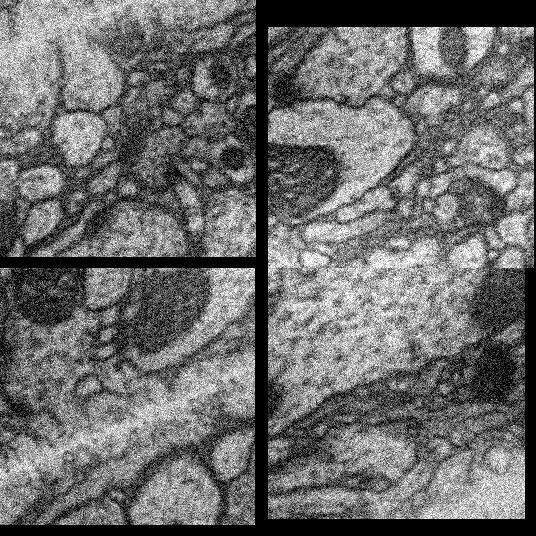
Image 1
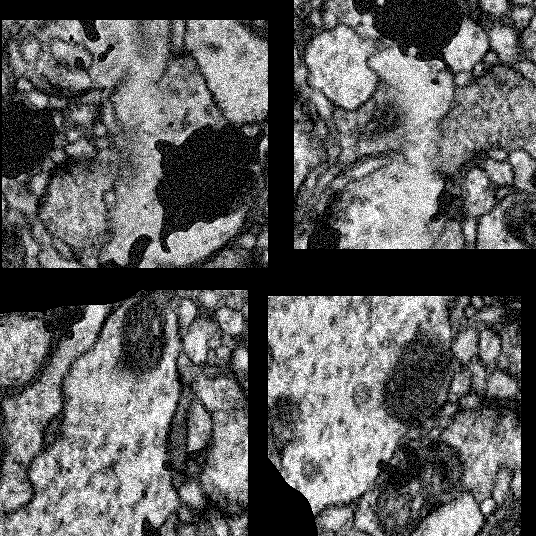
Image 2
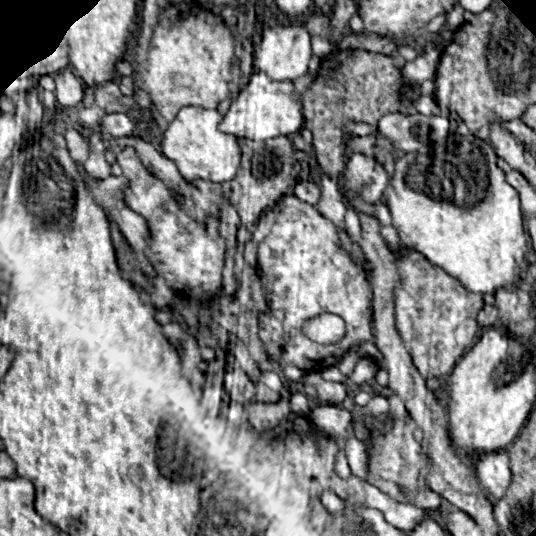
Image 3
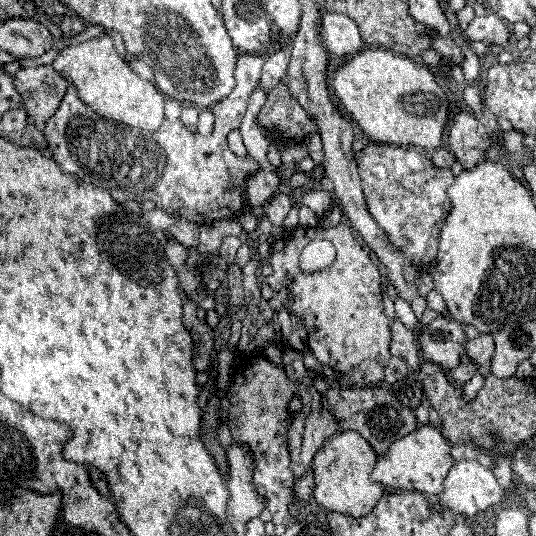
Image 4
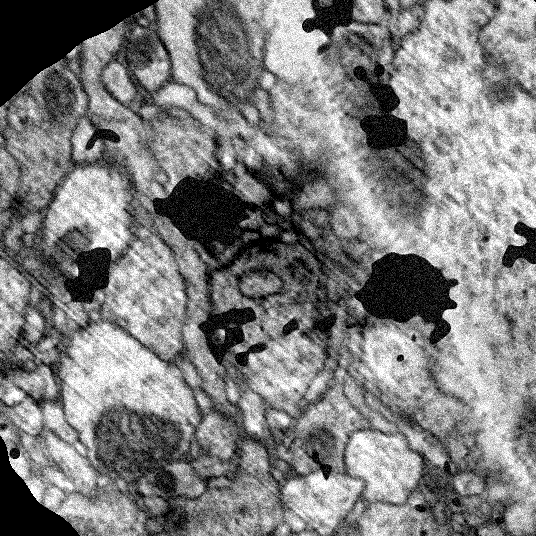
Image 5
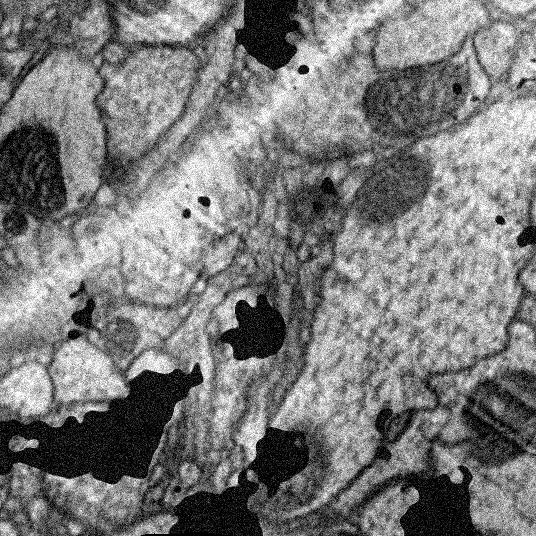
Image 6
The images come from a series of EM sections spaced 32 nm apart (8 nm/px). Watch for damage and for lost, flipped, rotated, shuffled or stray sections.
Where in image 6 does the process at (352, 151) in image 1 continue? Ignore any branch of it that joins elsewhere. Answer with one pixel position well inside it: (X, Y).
(48, 155)

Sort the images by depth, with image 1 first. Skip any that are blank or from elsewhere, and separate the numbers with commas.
1, 6, 4, 3, 5, 2

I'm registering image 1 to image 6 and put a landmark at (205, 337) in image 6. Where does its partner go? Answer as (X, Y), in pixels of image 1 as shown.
(369, 493)

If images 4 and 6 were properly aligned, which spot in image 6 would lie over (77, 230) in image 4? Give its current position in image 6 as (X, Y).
(447, 179)

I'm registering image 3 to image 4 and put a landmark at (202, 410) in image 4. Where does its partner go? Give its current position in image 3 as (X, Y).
(138, 292)

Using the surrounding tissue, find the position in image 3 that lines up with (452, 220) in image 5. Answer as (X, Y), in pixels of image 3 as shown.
(130, 395)

